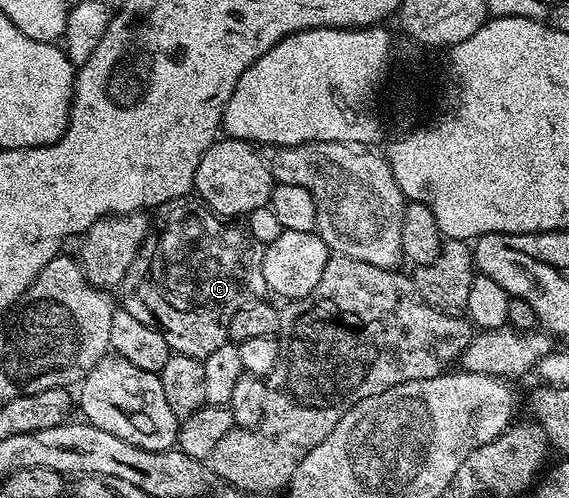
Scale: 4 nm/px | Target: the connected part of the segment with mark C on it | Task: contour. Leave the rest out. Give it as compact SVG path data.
M180 201L169 206L157 223L155 220L155 231L147 240L146 253L137 255L126 277L120 282L118 303L123 311L130 313L137 321L148 323L164 334L169 348L175 354L202 361L210 353L214 353L218 345L229 342L230 317L238 313L240 306L252 302L268 291L262 277L265 244L256 240L243 226L227 227L224 224L227 222L218 217L203 201L188 202Z

